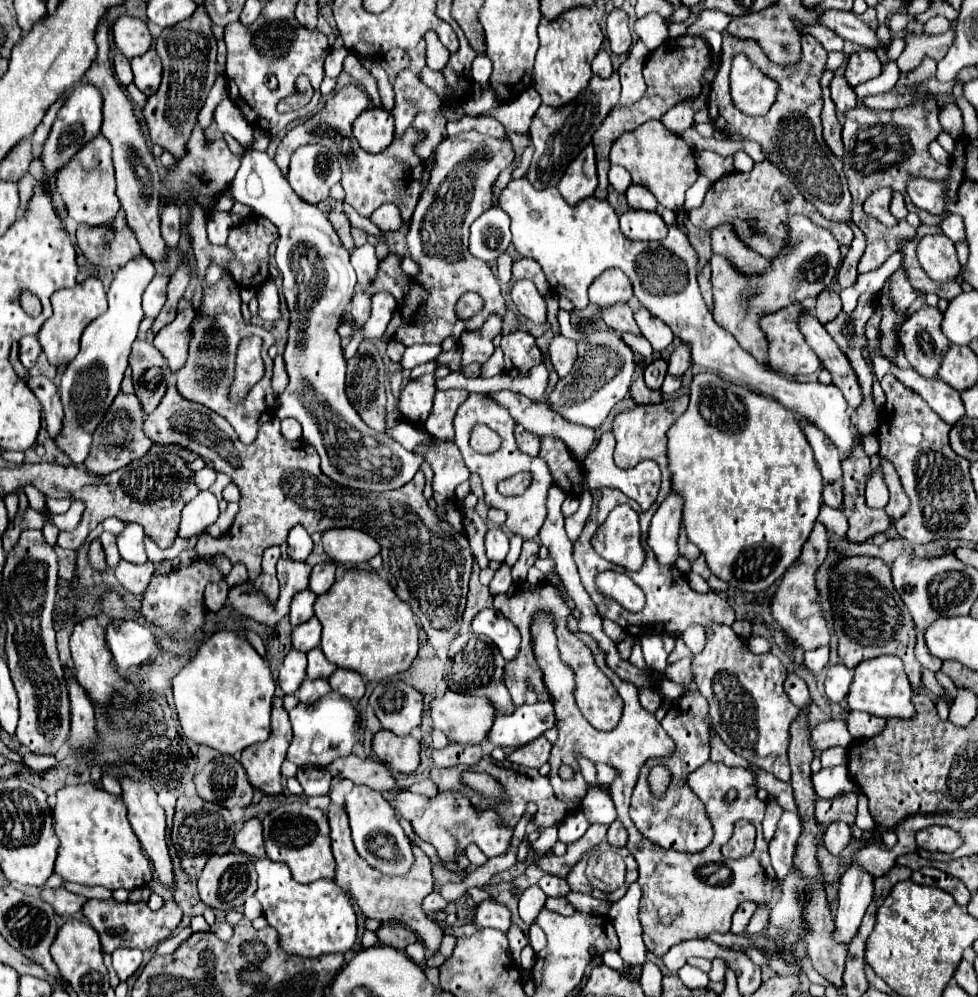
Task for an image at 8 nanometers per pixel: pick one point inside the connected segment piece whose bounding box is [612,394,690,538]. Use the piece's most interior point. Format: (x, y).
(640, 430)

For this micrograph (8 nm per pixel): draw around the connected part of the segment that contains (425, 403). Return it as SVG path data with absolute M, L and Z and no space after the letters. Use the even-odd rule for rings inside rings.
M424 374L422 378L409 382L402 390L398 405L404 420L414 426L424 426L432 408L434 392L436 388L432 374Z

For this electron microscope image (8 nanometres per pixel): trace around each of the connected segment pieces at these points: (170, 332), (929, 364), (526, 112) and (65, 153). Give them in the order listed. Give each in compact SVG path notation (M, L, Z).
M188 306L186 310L178 312L176 320L170 322L168 326L164 326L154 338L154 346L168 360L172 372L178 372L178 368L182 368L182 364L186 364L190 328L192 328L192 320L196 318L196 314L198 314L198 310Z
M922 306L898 330L904 354L922 376L936 376L950 342L942 334L942 312L938 306Z
M530 86L518 96L514 96L514 100L504 102L504 104L496 104L494 108L490 108L478 116L488 116L488 118L502 122L502 126L510 134L512 132L514 134L528 134L530 120L541 104L540 95L533 86Z
M84 82L78 88L72 90L72 94L68 96L70 100L64 100L62 108L58 110L56 122L52 126L50 138L44 146L42 152L42 162L46 172L56 172L60 170L64 164L70 162L70 158L94 136L100 134L100 126L102 126L102 94L98 92L98 88L92 88L92 84Z

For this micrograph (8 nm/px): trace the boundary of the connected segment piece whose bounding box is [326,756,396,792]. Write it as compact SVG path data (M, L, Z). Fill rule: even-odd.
M348 756L348 758L332 762L326 770L332 776L348 778L354 784L366 784L366 786L370 786L370 788L374 788L378 792L386 792L386 790L396 788L394 774L382 762L362 760L358 756Z

